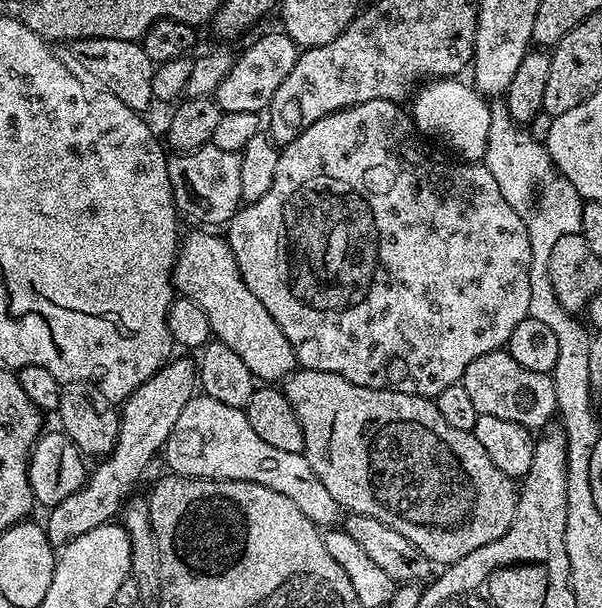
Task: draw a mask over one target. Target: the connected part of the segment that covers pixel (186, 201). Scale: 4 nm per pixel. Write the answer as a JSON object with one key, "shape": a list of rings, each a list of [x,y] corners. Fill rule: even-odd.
{"shape":[[[209,143],[192,153],[176,153],[168,157],[168,174],[177,210],[187,220],[197,221],[197,226],[227,226],[242,208],[242,159],[234,151],[222,151],[222,147]]]}

